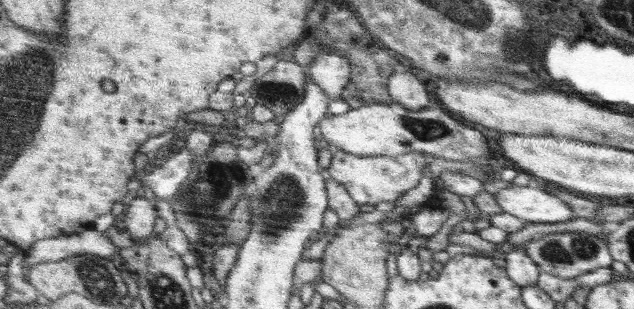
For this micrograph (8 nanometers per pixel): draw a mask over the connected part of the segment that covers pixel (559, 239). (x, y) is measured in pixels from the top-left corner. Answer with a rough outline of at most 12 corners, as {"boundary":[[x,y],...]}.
{"boundary":[[607,230],[549,233],[524,251],[566,280],[613,261]]}

